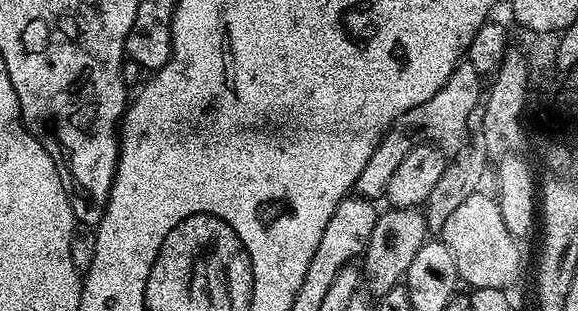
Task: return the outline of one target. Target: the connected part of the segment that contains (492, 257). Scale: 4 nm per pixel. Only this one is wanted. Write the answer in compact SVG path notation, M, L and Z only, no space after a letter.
M484 193L468 197L445 221L441 238L453 253L460 280L468 288L507 289L519 275L519 247L502 220L501 209L494 198Z

